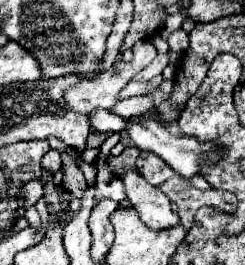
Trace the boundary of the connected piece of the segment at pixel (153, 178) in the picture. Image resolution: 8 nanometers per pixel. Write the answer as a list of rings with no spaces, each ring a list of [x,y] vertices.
[[[150,151],[140,153],[140,157],[136,159],[136,169],[154,187],[162,185],[170,175],[170,171],[166,171],[166,163],[158,155],[152,155]]]

